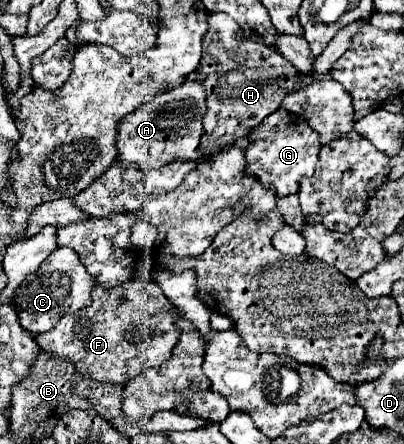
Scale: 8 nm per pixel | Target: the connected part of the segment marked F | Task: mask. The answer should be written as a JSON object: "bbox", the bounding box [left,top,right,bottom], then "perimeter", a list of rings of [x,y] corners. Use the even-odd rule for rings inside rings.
{"bbox":[36,280,182,386],"perimeter":[[[128,280],[110,290],[104,290],[100,286],[94,288],[92,304],[88,308],[78,310],[76,314],[66,314],[50,332],[38,334],[36,342],[42,350],[68,358],[80,374],[100,382],[124,386],[128,380],[136,378],[142,370],[160,366],[170,358],[170,352],[180,336],[180,331],[174,325],[178,319],[182,319],[180,312],[176,310],[176,306],[172,306],[172,302],[168,302],[168,298],[160,290],[160,286],[156,286],[154,280],[148,282]],[[108,300],[146,300],[150,302],[150,306],[140,304],[138,306],[140,316],[130,320],[130,324],[124,324],[120,318],[118,322],[112,320],[112,324],[108,324]],[[138,324],[142,326],[142,330],[136,330]]]}

